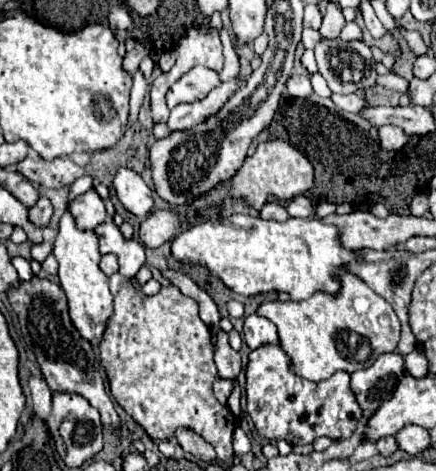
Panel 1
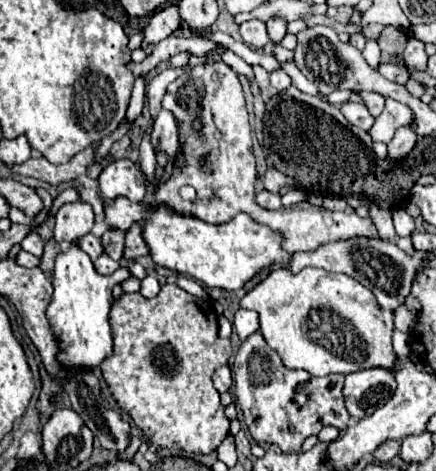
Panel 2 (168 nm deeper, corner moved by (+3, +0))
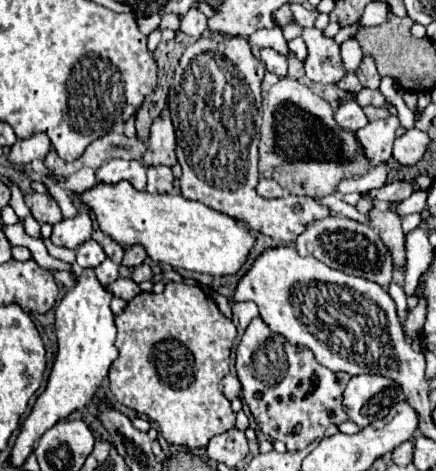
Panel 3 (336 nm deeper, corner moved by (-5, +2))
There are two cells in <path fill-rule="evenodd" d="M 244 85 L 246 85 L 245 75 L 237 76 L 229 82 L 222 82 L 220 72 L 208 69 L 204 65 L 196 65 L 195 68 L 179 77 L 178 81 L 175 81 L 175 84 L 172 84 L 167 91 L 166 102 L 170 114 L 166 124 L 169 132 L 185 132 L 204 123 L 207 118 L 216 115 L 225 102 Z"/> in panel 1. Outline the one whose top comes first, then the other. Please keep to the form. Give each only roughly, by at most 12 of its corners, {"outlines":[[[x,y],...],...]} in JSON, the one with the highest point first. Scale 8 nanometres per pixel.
{"outlines":[[[196,65],[167,91],[167,108],[199,101],[221,85],[220,72]],[[246,77],[221,82],[207,97],[176,105],[169,132],[185,132],[216,115]]]}

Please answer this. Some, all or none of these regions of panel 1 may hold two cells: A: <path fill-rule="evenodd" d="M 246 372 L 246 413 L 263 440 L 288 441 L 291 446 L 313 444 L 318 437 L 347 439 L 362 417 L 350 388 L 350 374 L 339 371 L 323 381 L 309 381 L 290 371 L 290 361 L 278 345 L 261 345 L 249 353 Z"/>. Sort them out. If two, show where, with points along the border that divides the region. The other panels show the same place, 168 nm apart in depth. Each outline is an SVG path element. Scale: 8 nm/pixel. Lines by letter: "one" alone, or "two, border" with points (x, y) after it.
A: one

